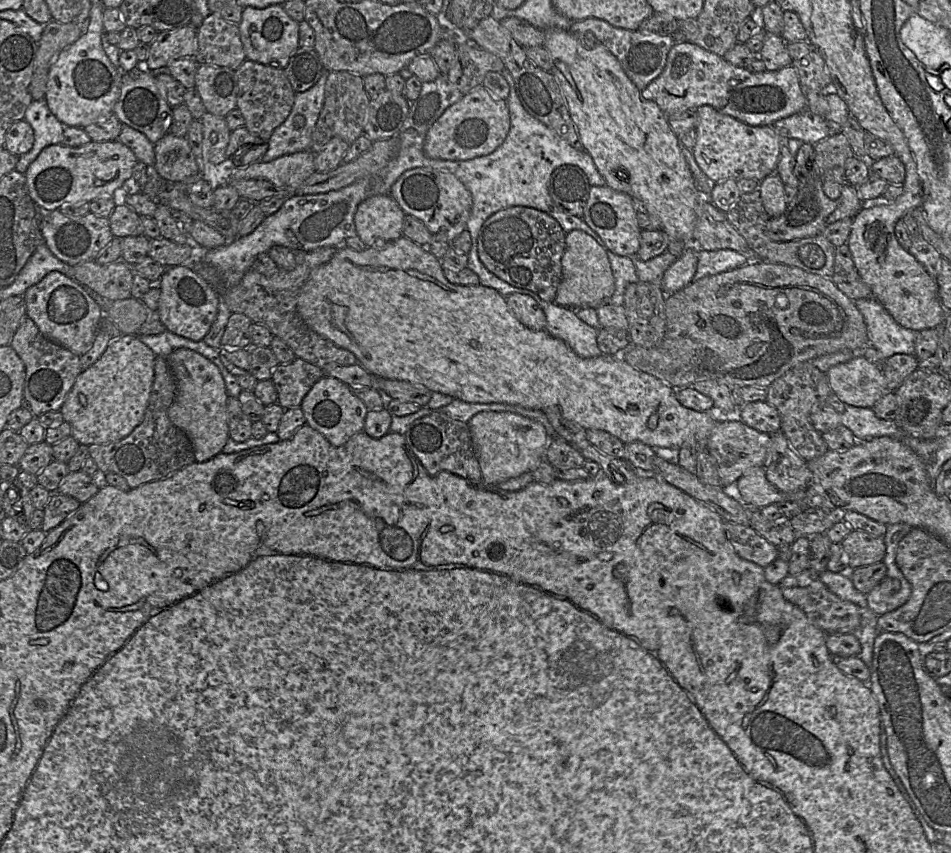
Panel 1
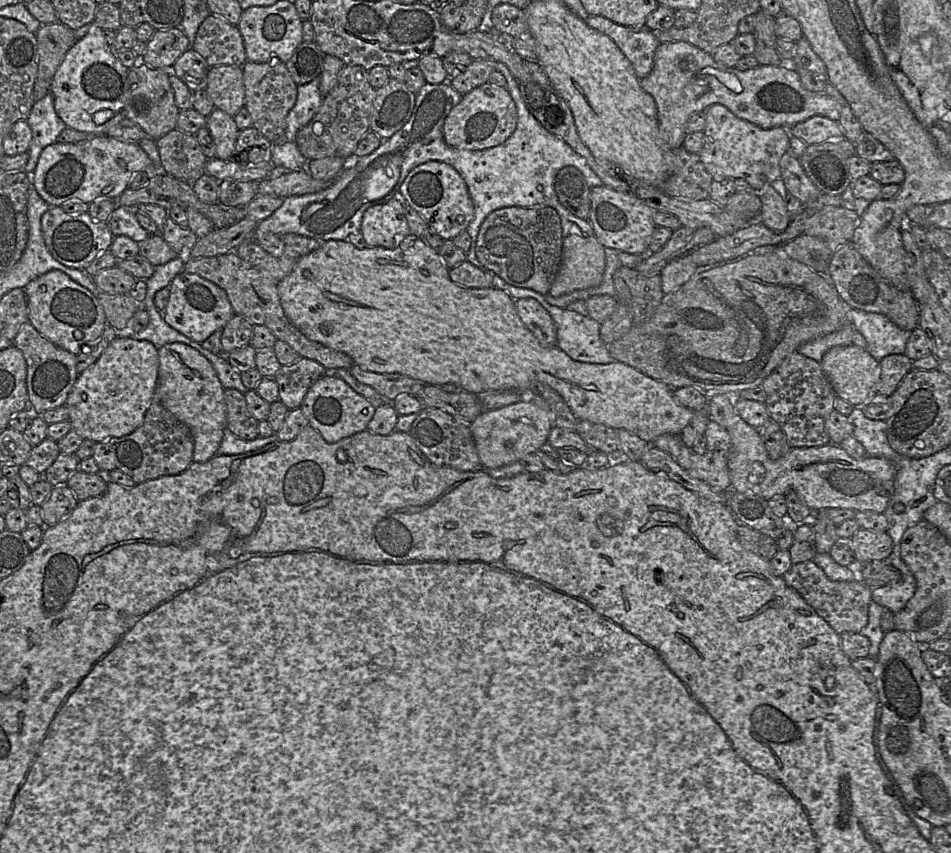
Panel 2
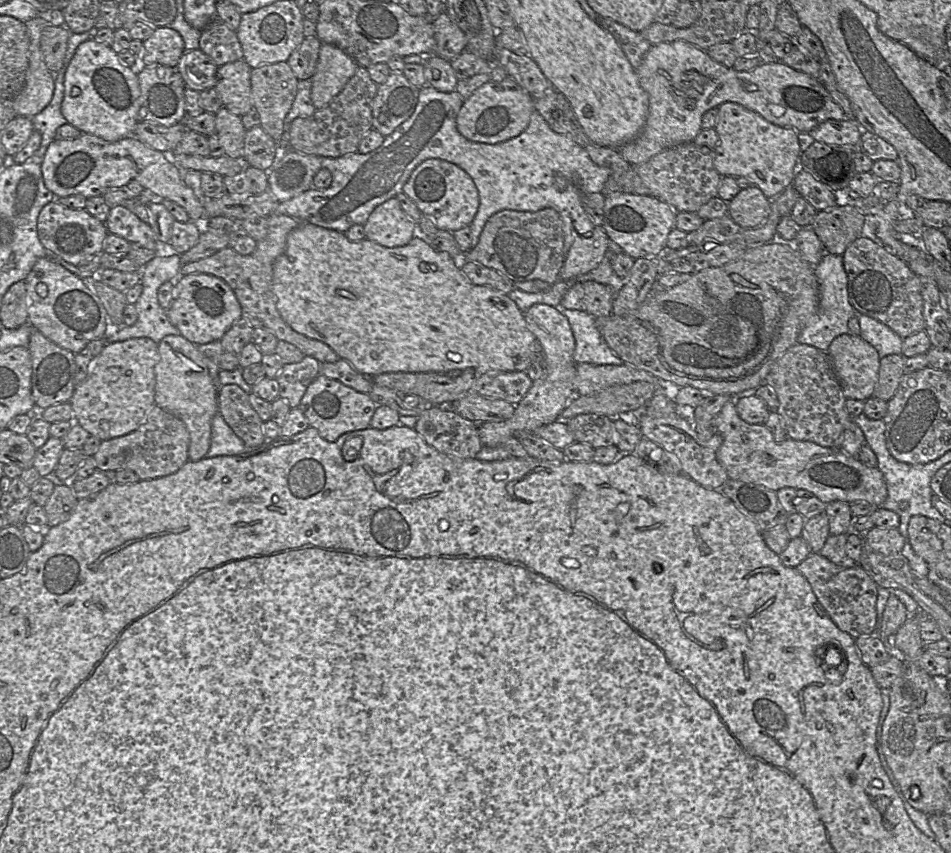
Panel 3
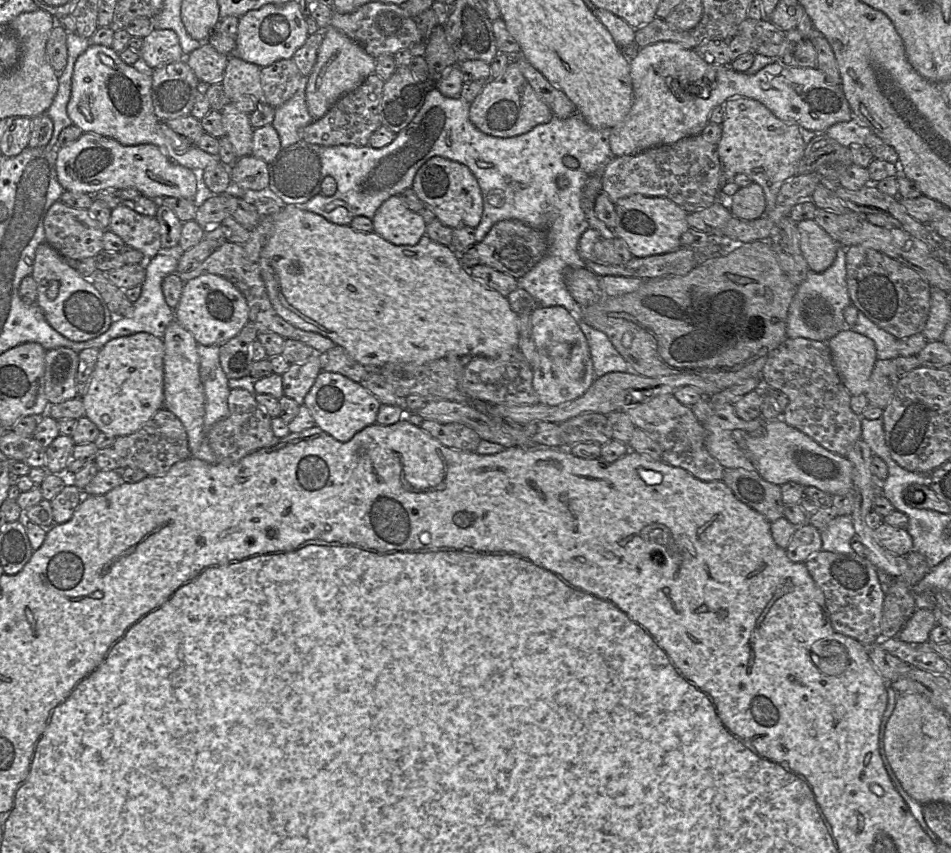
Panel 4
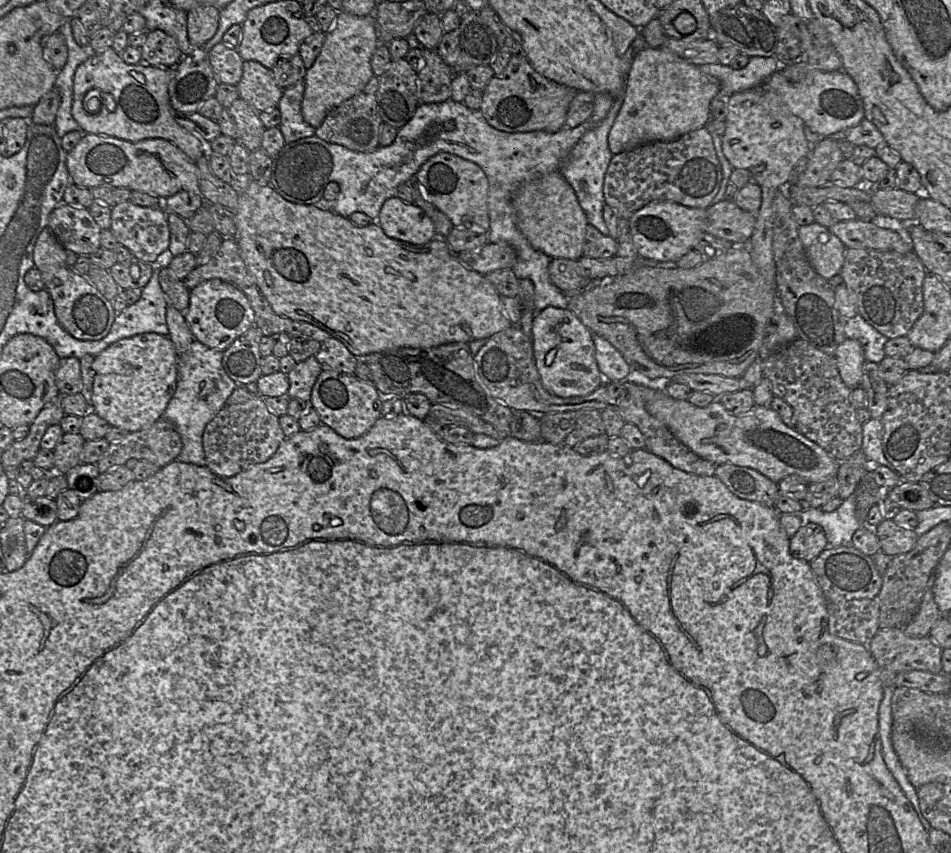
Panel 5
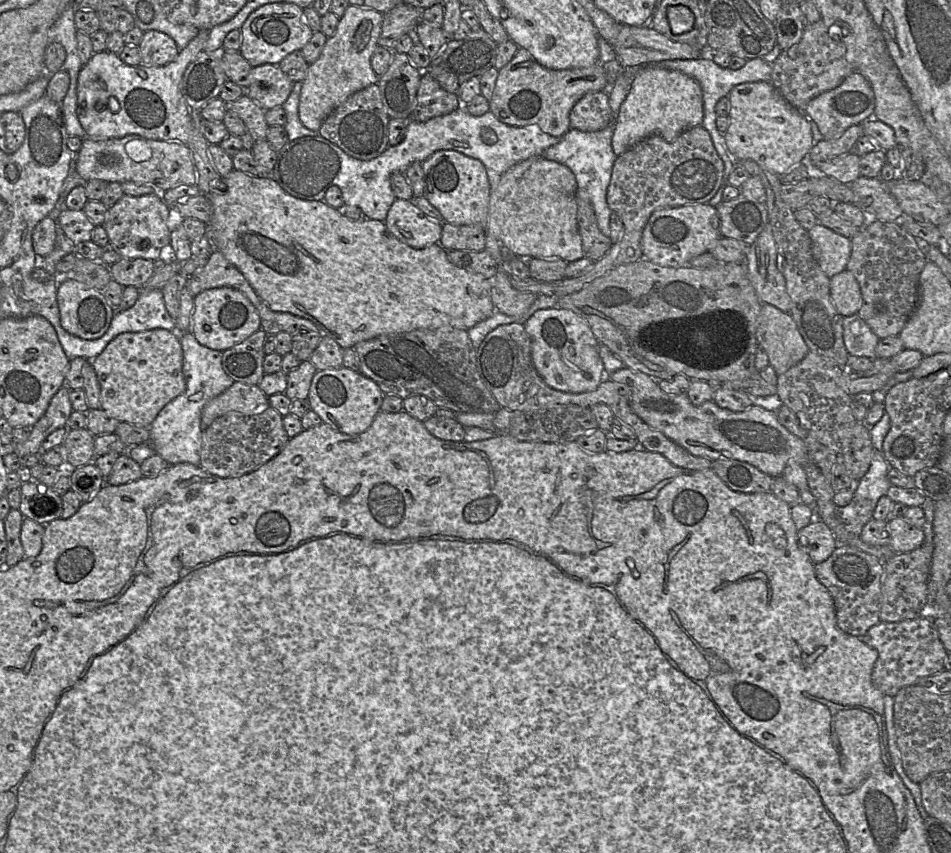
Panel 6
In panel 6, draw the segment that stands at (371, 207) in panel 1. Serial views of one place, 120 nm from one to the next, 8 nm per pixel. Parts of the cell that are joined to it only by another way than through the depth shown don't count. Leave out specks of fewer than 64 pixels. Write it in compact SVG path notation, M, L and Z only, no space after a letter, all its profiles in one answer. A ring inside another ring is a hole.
M396 199L384 222L396 238L415 249L440 243L443 224L430 219L413 200Z

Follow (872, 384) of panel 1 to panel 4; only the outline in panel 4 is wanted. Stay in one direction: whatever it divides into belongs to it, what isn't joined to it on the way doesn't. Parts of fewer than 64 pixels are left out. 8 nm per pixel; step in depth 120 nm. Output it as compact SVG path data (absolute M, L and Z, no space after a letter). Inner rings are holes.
M845 329L828 342L834 366L851 396L866 394L877 361L874 342L851 329Z

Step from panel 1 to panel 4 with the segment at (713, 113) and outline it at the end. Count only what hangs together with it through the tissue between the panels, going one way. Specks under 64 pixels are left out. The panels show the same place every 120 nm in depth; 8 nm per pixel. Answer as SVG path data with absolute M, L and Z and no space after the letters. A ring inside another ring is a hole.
M735 97L728 99L724 104L721 127L722 136L717 148L722 171L731 176L746 174L760 185L766 198L763 216L767 216L775 207L782 185L797 174L798 164L806 148L800 126L783 122L756 100Z

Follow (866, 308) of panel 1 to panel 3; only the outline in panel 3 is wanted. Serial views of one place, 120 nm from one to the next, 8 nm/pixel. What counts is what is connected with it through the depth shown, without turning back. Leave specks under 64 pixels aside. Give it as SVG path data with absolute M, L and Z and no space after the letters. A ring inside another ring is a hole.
M855 311L859 321L860 337L872 345L881 358L887 355L902 354L903 338L884 323Z

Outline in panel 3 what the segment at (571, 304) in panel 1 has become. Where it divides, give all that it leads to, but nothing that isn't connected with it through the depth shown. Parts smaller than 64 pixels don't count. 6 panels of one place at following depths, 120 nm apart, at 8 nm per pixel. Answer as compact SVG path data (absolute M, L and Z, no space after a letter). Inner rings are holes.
M596 226L591 236L577 236L566 254L560 279L570 280L594 270L608 251L608 239L601 226Z

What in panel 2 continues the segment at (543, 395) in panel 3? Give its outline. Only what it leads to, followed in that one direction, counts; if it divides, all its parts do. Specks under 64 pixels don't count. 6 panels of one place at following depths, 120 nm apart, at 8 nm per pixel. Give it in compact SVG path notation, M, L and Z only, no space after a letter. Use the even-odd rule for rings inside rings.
M532 297L515 300L519 317L544 347L557 345L557 329L549 312ZM520 401L478 415L471 431L483 469L500 468L535 453L548 439L553 427L549 413L532 401Z

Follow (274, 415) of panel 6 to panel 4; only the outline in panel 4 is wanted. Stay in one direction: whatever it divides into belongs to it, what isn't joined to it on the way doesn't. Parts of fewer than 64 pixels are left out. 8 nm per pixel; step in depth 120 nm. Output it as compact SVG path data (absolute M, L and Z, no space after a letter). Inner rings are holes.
M232 389L228 396L229 414L216 422L209 434L208 443L218 463L233 464L245 456L274 443L271 417L258 404L255 396L244 389Z

